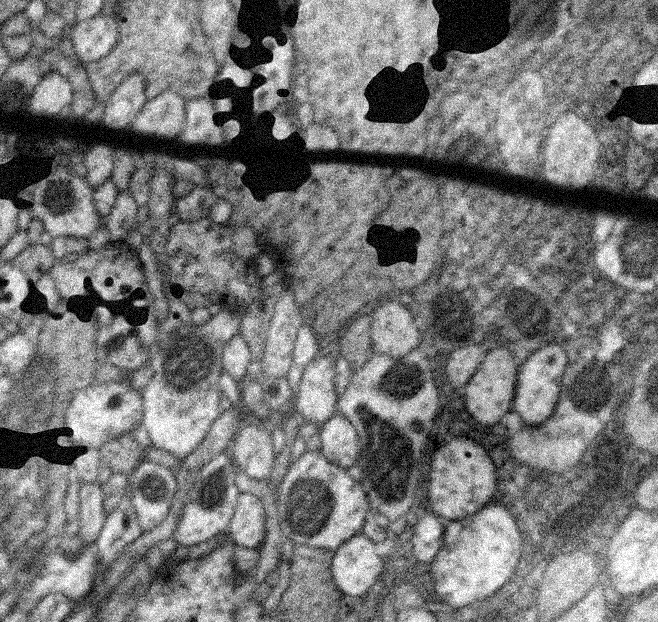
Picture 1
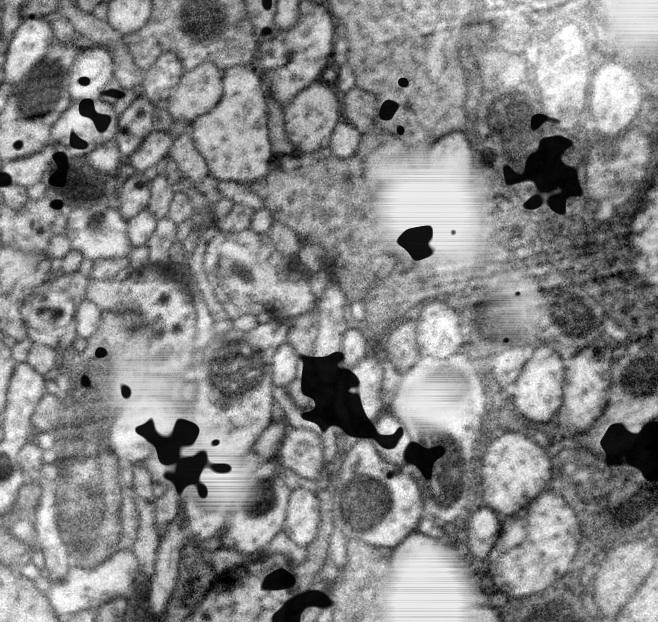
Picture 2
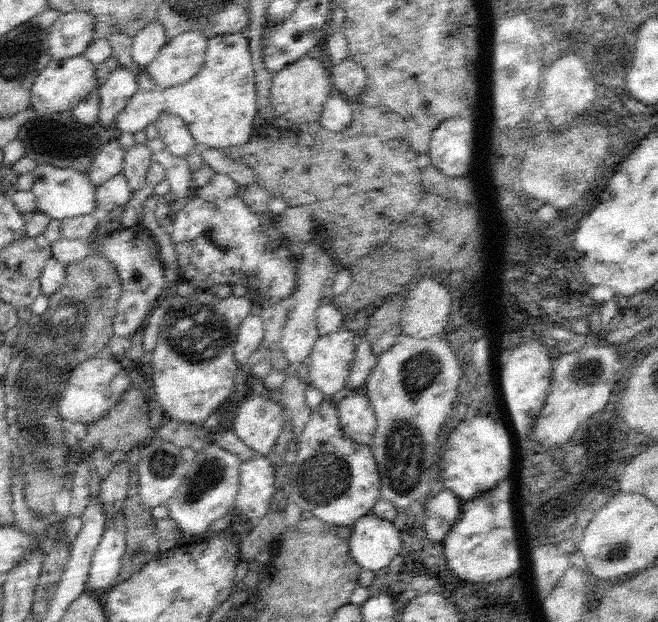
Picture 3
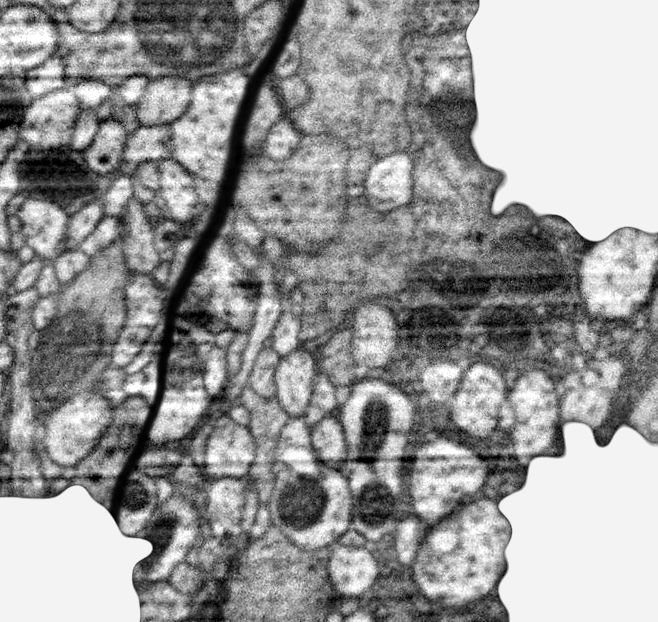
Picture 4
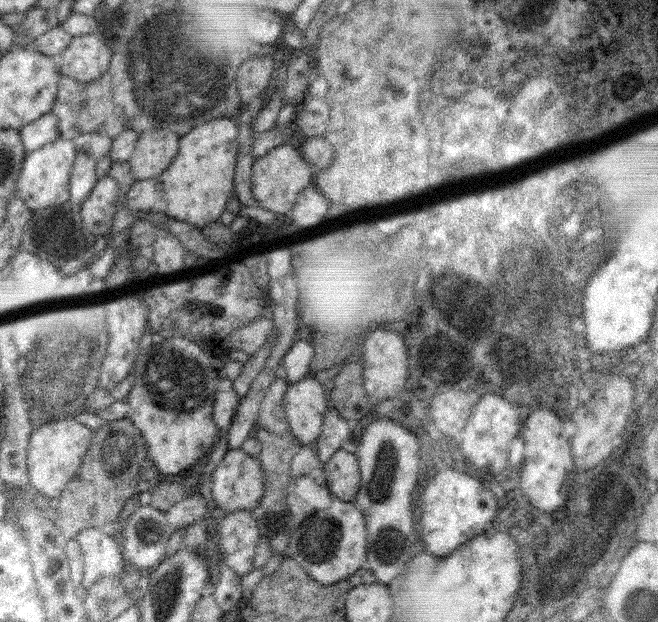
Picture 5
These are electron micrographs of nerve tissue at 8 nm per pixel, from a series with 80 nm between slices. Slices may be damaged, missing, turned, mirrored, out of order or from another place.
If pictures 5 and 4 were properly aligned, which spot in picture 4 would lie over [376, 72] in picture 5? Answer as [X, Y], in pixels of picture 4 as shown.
[354, 8]

